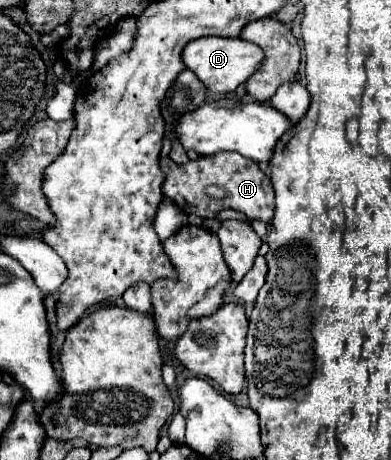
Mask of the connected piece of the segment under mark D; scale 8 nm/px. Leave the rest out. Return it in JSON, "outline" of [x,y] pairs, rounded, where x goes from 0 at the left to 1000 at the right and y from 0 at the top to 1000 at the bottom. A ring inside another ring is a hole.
{"outline":[[[578,80],[496,85],[476,98],[465,124],[471,124],[471,141],[491,150],[537,198],[552,198],[552,202],[598,198],[614,180],[629,180],[634,167],[650,163],[675,133],[670,107],[639,89],[619,89],[614,80],[604,85],[578,85]]]}

